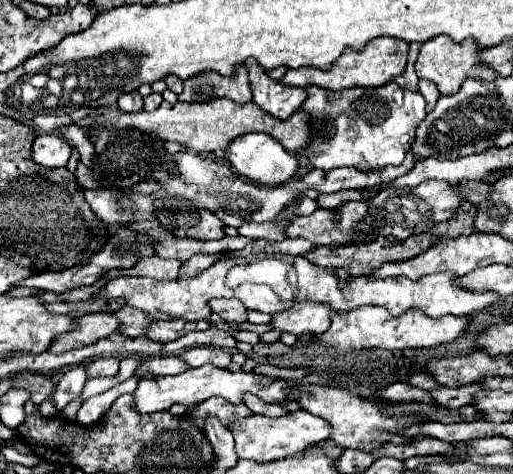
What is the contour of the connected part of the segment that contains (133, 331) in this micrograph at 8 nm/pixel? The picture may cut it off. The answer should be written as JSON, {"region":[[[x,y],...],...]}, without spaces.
{"region":[[[121,307],[113,313],[119,321],[119,329],[117,333],[125,335],[125,337],[141,337],[145,327],[151,323],[149,317],[145,317],[145,313],[131,309],[131,307]]]}

